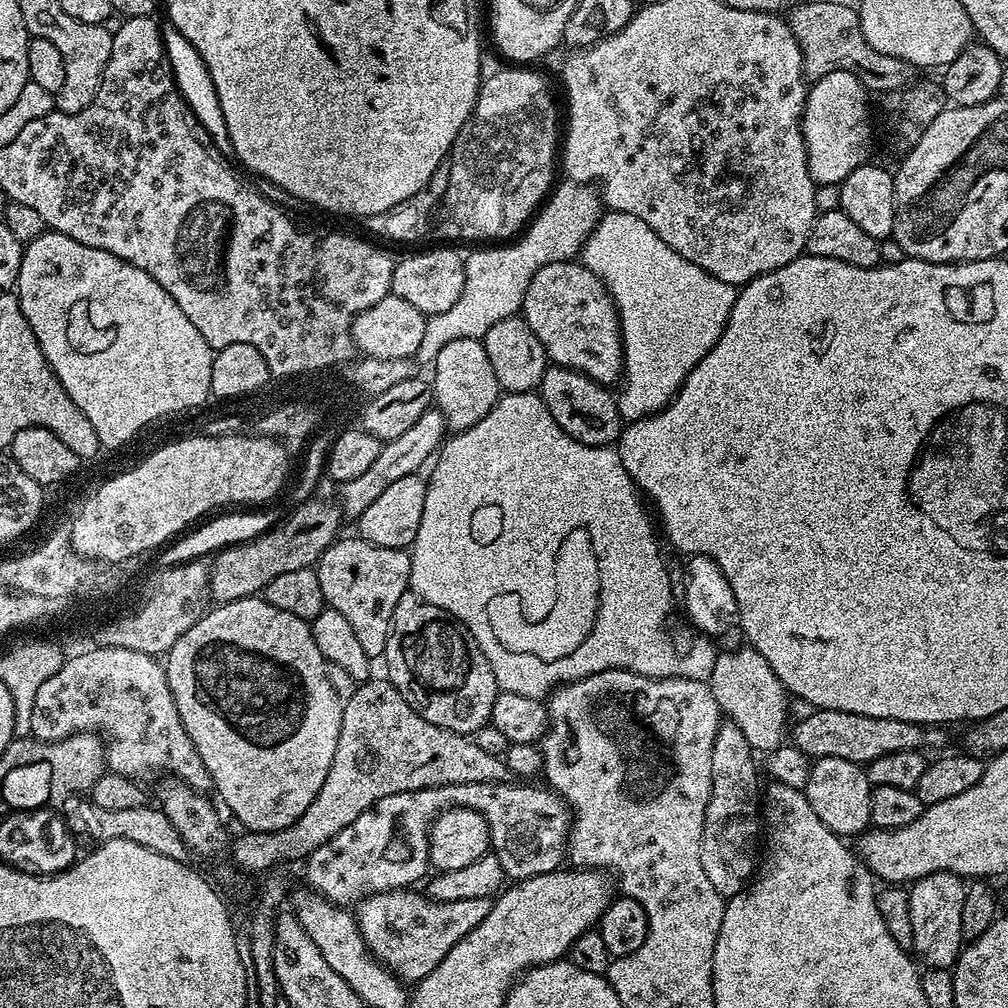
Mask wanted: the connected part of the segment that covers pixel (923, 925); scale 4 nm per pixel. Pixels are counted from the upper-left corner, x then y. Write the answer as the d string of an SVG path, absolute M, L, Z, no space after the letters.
M953 872L926 874L908 888L910 923L914 926L911 951L925 969L951 969L960 957L961 947L965 943L962 934L962 902L965 891L965 881Z

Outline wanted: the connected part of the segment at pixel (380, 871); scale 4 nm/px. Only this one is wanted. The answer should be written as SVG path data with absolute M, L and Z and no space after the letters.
M466 782L465 784L451 784L437 788L423 788L417 792L399 792L390 794L390 798L382 798L370 806L346 830L338 830L334 838L318 850L308 855L307 887L319 896L325 896L330 903L341 906L352 906L371 896L375 892L393 892L395 888L411 889L420 879L423 881L430 872L428 858L428 834L432 831L432 821L445 808L473 808L488 823L488 838L490 848L502 862L505 877L509 881L519 882L529 880L538 874L557 871L560 863L565 863L570 825L574 816L569 805L565 804L555 792L547 787L531 788L528 782L505 782L502 784L483 784L482 782Z

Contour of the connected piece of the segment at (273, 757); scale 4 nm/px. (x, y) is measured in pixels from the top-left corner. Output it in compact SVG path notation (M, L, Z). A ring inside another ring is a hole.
M259 595L247 596L241 600L229 600L215 605L216 609L205 611L204 617L166 653L166 671L170 690L174 694L174 702L178 706L178 714L182 718L182 726L186 726L186 734L198 750L198 758L206 766L212 779L214 792L220 795L219 803L229 808L238 819L244 823L243 827L250 832L277 832L289 828L296 819L314 802L318 790L322 790L322 782L326 782L326 774L330 774L330 762L334 762L334 750L338 746L338 734L342 730L342 714L344 705L334 694L330 682L326 679L326 661L318 646L314 646L314 638L309 621L294 618L294 614L286 614L286 610L278 610L270 606L267 600Z

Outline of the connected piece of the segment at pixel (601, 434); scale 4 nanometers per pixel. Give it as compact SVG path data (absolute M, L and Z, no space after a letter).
M549 366L538 389L542 402L546 402L546 410L554 414L554 422L562 426L567 436L586 446L612 446L619 441L622 431L620 411L616 396L608 392L611 391L594 378L559 366Z

